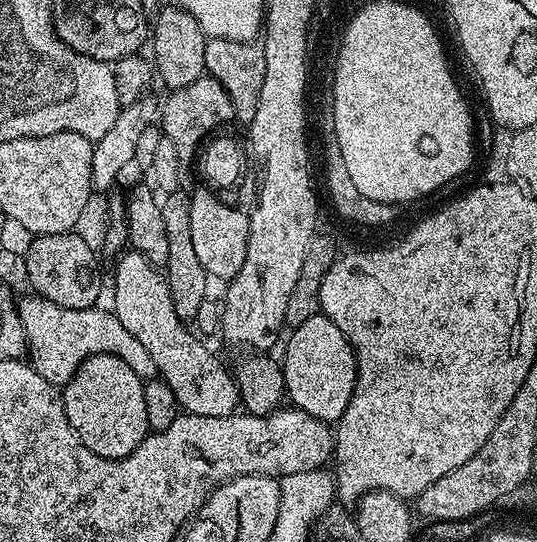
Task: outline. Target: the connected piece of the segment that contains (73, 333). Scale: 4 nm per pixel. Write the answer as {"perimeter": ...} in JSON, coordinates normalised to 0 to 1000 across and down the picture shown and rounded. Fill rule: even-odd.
{"perimeter":[[[54,548],[32,559],[34,589],[41,592],[48,614],[52,666],[74,694],[82,694],[82,701],[89,701],[89,708],[110,716],[121,712],[153,666],[181,653],[207,653],[231,664],[231,672],[238,672],[238,679],[246,679],[246,686],[268,701],[289,696],[283,657],[276,657],[268,635],[261,635],[261,627],[253,627],[253,620],[246,620],[231,598],[223,598],[210,570],[182,572],[181,563],[155,572],[119,568],[97,561],[97,554],[88,550]]]}

